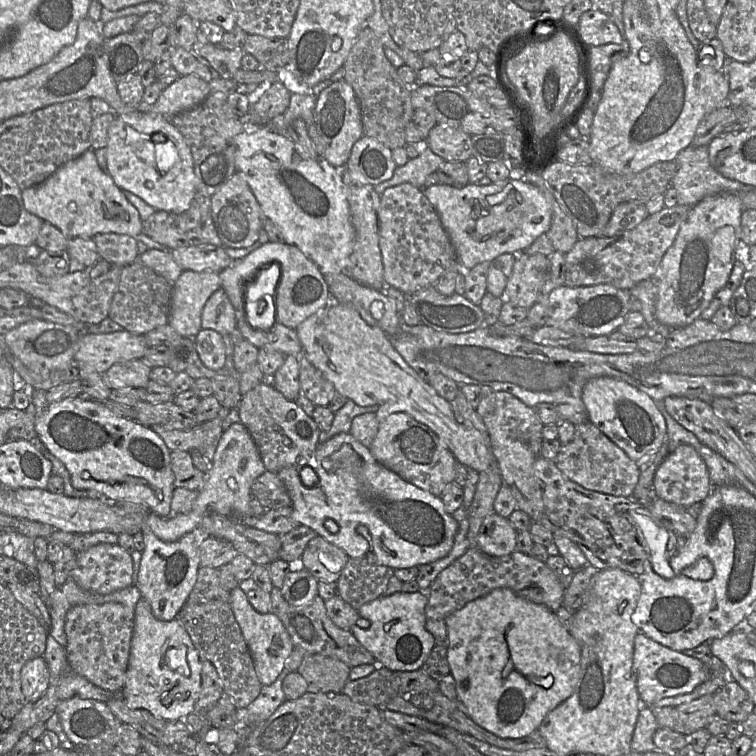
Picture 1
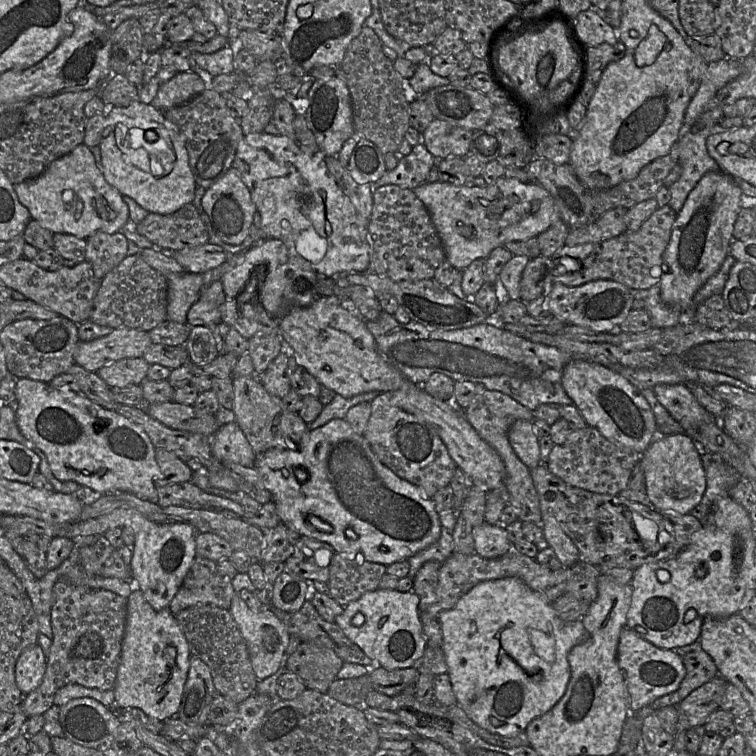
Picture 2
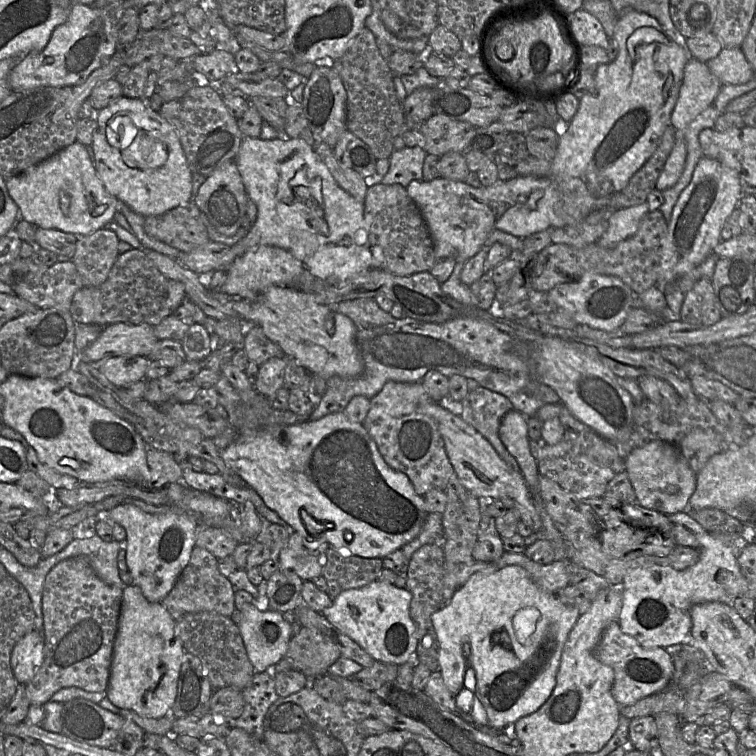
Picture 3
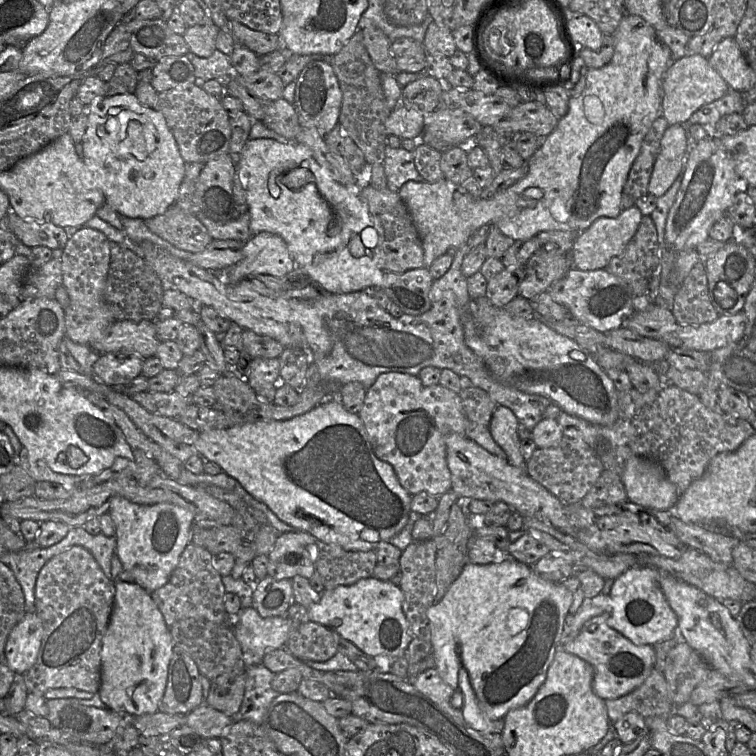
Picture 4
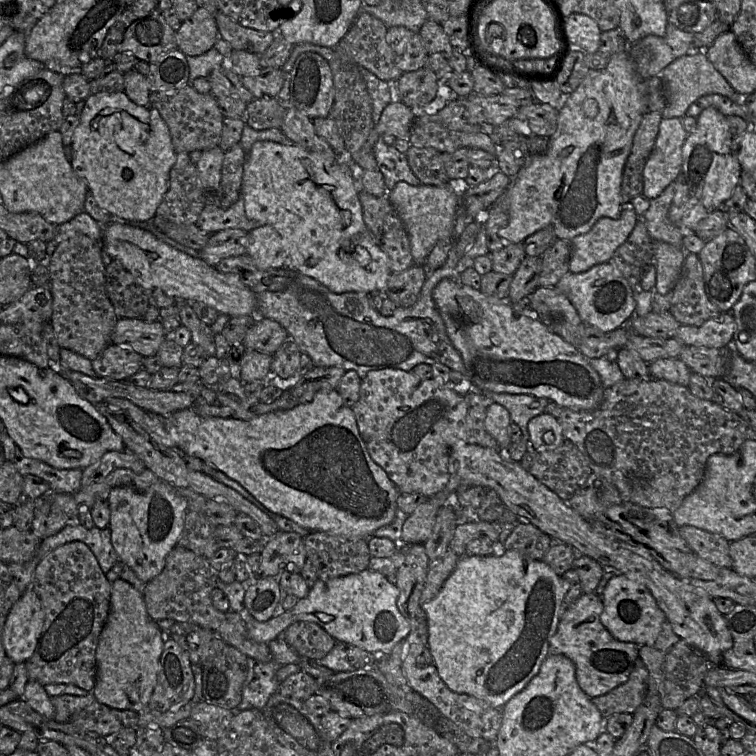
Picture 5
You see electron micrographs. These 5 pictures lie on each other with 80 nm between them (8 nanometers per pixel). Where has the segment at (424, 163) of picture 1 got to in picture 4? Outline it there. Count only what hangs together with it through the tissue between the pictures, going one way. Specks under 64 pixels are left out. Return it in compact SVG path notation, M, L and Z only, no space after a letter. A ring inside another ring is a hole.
M387 145L382 165L385 171L387 189L390 191L398 192L408 181L424 181L416 169L413 151L392 148Z

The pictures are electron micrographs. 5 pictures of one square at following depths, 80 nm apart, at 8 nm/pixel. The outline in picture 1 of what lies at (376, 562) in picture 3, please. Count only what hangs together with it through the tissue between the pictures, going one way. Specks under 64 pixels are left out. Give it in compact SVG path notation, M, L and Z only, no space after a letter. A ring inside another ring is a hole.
M350 558L336 581L337 595L358 610L384 594L393 570Z

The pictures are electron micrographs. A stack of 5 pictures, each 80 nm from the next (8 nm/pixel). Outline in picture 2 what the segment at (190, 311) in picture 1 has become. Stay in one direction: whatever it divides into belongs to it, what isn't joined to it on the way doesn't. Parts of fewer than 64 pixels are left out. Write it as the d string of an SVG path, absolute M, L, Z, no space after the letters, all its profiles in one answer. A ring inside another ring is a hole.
M229 255L218 267L204 273L172 273L167 276L167 319L177 323L187 323L187 314L191 306L198 301L203 289L211 282L221 280L224 273L233 268L241 255Z

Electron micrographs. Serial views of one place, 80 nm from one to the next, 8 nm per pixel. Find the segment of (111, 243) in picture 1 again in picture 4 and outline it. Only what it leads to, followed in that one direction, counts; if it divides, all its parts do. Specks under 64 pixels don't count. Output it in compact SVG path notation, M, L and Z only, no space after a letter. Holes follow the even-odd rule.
M83 226L72 234L60 256L63 282L69 295L69 304L64 308L65 335L70 340L90 346L93 350L116 321L110 307L104 300L106 279L110 267L111 241L104 233Z

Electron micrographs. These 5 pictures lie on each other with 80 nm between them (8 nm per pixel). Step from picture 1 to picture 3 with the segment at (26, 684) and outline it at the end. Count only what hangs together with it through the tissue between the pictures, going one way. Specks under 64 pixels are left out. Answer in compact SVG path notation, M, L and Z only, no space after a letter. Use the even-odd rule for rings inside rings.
M35 629L23 636L15 644L10 661L17 682L30 682L44 661L44 634Z

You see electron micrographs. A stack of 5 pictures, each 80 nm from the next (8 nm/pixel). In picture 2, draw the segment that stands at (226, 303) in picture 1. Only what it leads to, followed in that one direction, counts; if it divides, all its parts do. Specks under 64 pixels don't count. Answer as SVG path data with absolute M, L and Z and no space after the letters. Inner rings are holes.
M221 280L209 283L202 291L200 298L188 311L189 326L214 327L221 322L220 307L228 300Z

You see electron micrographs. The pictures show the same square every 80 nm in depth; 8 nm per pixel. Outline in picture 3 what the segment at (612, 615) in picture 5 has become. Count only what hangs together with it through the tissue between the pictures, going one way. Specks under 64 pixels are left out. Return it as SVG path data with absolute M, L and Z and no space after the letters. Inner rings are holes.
M742 529L739 533L704 533L700 537L698 561L685 569L652 565L630 570L621 587L622 606L616 618L620 629L645 648L691 644L691 608L700 603L720 602L731 606L738 597L744 597L750 583L742 574L738 555L745 546Z

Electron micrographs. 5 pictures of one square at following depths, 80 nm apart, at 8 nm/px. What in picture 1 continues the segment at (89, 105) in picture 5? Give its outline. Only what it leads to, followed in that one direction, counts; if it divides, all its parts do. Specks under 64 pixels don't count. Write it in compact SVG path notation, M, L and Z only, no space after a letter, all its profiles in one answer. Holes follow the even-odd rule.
M138 110L116 114L108 129L106 150L108 173L119 188L134 193L156 210L178 213L190 207L196 194L193 157L184 136L170 118Z

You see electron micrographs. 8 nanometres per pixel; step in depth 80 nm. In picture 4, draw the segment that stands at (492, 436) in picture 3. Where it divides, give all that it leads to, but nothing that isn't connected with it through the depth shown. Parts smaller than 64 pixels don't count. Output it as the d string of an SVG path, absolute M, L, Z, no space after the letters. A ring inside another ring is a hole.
M471 386L459 393L465 416L465 436L489 453L508 462L505 451L494 441L489 425L497 404L484 390Z

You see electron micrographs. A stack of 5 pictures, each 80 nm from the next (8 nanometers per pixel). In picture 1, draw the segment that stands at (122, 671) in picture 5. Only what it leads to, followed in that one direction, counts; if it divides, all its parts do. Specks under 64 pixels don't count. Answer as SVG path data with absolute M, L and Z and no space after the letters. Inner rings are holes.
M144 597L137 602L134 617L128 668L119 695L130 709L146 710L166 721L184 720L193 711L201 692L199 652L182 623L178 619L156 619Z

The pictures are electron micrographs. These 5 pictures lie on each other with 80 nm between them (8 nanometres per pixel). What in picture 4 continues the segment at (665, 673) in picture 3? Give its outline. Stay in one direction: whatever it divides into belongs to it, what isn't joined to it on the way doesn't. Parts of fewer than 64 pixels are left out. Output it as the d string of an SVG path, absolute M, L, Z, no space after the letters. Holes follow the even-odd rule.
M609 612L593 617L583 626L579 634L564 646L565 651L578 656L592 666L593 690L604 700L619 698L641 686L652 672L656 661L653 645L633 644L607 624L608 618Z

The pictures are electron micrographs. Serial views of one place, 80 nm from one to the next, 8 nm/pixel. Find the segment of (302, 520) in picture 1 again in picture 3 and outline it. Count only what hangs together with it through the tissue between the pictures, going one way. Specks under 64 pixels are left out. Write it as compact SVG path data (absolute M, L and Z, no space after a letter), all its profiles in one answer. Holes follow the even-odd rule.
M344 412L328 414L318 420L307 419L293 425L271 425L257 430L238 431L237 437L225 449L220 451L224 463L236 472L244 482L257 492L264 504L272 509L288 526L312 542L326 542L333 546L343 556L359 556L363 558L379 558L399 550L414 540L421 533L426 522L428 512L423 496L418 495L409 478L391 468L381 456L374 440L363 424L352 422Z

